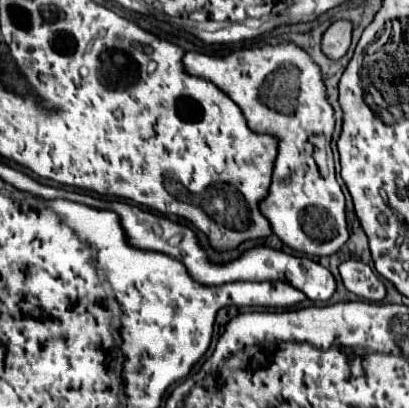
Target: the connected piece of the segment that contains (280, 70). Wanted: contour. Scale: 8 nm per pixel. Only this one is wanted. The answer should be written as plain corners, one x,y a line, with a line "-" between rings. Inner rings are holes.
295,42
261,47
242,48
239,52
231,52
227,56
209,56
205,52
187,52
183,58
185,70
193,76
207,78
215,82
233,102
237,102
247,118
247,124
255,132
269,132
273,136
279,136
279,154
275,160
273,170
273,182
269,188
269,196
261,202
263,214
269,218
273,232
281,238
283,244
289,248
309,254
309,256
331,256
335,254
347,240
349,240
349,228
345,220
345,196
341,192
339,182
333,174
327,178
321,176
315,160
313,160
313,146
309,144
311,134
325,134
331,136
335,128
335,110
327,100
327,88
321,74
321,68
315,64
315,60
309,56
305,48
301,48

